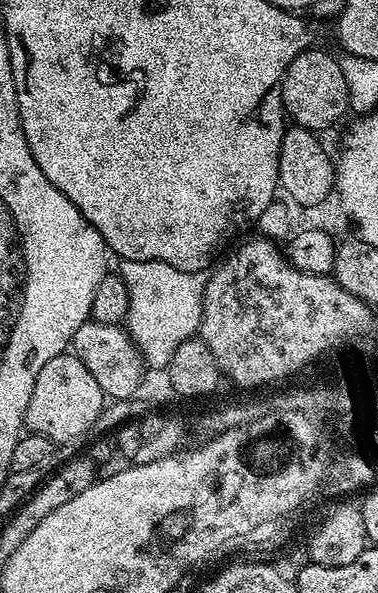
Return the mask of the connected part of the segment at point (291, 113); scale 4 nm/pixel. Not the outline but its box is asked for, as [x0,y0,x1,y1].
[280,50,349,134]

